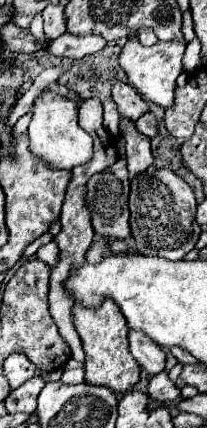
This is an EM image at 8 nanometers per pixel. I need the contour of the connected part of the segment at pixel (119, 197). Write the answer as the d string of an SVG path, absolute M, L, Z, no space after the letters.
M126 160L114 162L108 170L90 176L86 184L86 206L92 214L92 226L94 232L100 236L110 236L110 238L128 238L130 236L130 226L128 226L128 192L130 192L130 180L128 180L128 168Z

